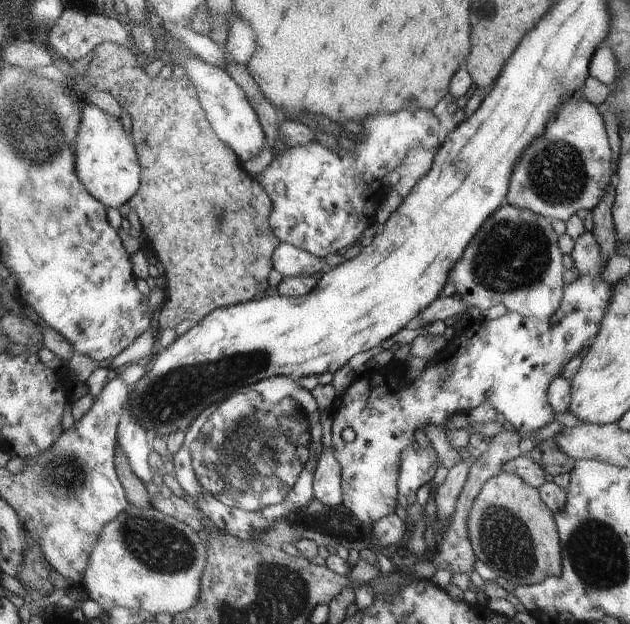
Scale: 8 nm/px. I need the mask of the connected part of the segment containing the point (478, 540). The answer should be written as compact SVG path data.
M500 471L484 481L480 493L472 501L466 525L476 561L494 569L496 577L500 575L516 587L530 587L562 575L562 547L554 513L542 503L536 489L526 485L520 477Z

